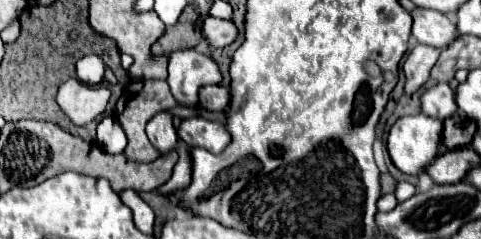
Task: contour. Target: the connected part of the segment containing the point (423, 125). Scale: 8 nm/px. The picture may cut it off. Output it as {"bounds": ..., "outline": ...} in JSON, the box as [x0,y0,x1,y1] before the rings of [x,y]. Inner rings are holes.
{"bounds":[387,114,443,174],"outline":[[[427,114],[403,116],[399,118],[389,132],[387,150],[395,162],[395,166],[405,174],[423,174],[423,170],[437,158],[443,148],[443,120],[431,118]]]}

